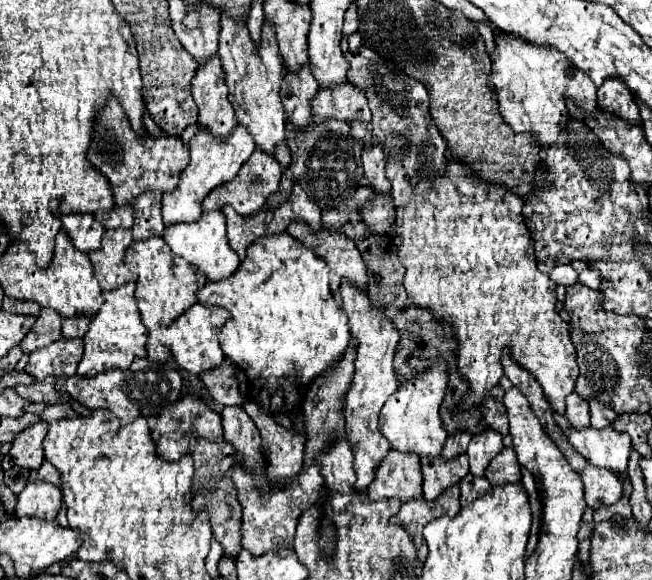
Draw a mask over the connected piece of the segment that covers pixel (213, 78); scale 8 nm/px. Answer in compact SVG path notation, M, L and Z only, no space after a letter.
M214 56L214 60L206 60L202 68L196 68L192 78L192 96L200 110L198 124L202 128L208 128L212 134L222 138L238 124L228 100L228 88L224 84L224 72L218 56Z

